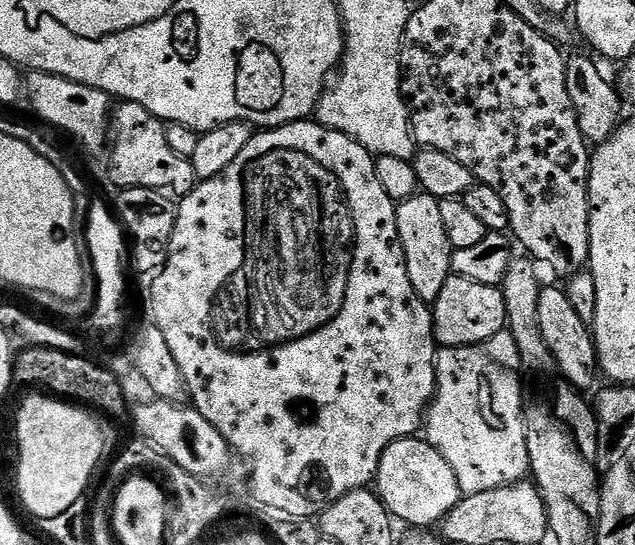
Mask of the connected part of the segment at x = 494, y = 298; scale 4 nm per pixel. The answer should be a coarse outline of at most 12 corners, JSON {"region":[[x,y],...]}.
{"region":[[449,276],[431,305],[437,345],[465,348],[505,331],[497,285]]}

